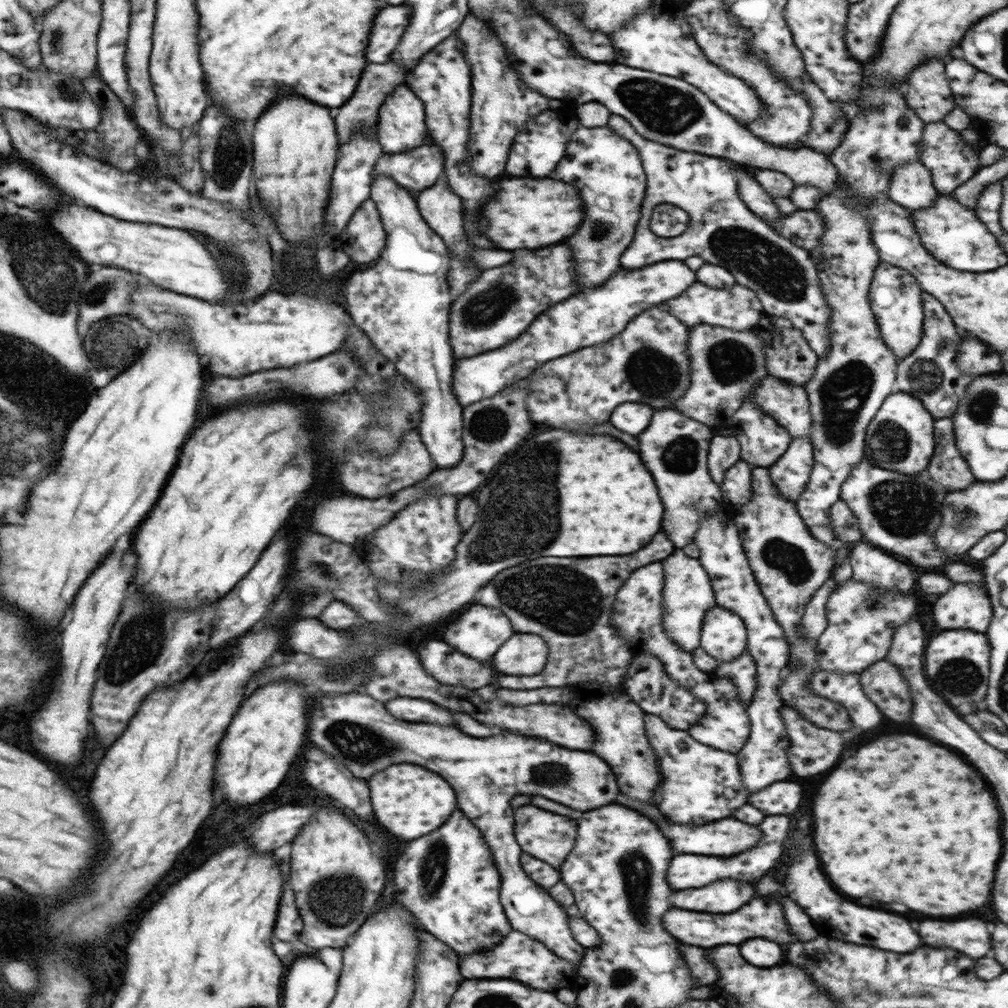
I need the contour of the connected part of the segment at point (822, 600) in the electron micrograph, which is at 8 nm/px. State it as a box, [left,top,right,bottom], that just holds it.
[800,580,837,639]

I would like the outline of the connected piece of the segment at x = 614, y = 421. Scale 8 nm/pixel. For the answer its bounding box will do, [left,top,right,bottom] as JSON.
[610,404,652,434]

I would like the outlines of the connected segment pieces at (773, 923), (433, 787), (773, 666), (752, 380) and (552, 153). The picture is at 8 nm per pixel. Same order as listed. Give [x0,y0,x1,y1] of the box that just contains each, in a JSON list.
[[664,898,794,948],[370,764,456,840],[694,510,792,794],[676,324,769,429],[506,112,580,178]]

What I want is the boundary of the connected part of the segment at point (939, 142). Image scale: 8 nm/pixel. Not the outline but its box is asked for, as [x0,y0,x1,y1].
[920,122,980,194]

